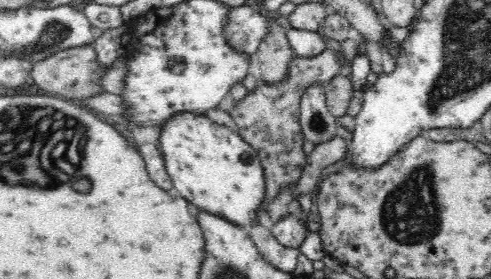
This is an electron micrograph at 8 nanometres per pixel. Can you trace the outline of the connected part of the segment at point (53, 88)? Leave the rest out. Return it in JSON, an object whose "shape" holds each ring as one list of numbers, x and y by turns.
{"shape":[[94,44,78,45,54,52,51,56,46,56,45,60,34,63,30,70,30,84,37,86,42,92,59,94,61,98,78,103,106,93,101,78,107,74,109,68,98,60]]}

